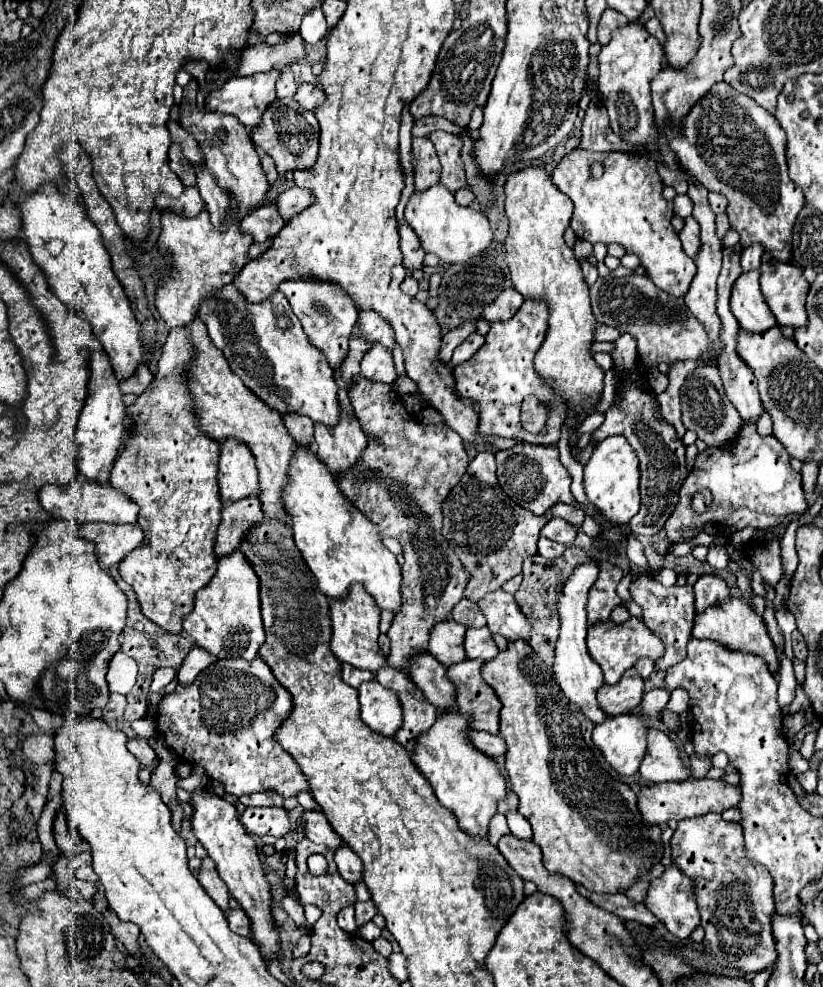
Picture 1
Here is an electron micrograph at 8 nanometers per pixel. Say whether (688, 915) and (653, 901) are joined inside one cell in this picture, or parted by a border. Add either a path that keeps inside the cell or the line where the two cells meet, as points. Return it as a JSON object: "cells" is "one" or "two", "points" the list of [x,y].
{"cells":"one","points":[[671,908]]}

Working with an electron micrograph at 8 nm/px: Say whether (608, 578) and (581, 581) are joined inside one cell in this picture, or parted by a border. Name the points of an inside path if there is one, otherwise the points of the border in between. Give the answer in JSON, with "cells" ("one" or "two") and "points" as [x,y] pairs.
{"cells":"two","points":[[588,626],[588,617],[586,610],[586,606],[588,603],[588,594],[591,590],[591,587],[595,584],[597,577],[599,576],[600,562]]}

